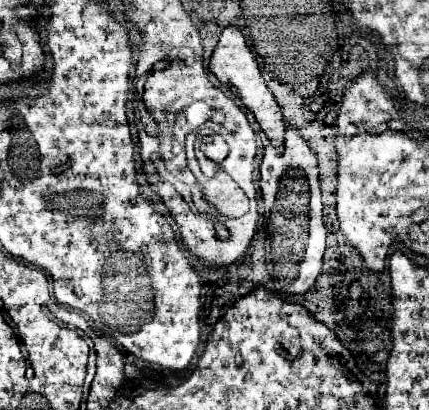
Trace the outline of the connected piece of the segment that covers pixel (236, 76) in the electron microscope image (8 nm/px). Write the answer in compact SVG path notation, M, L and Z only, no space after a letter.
M227 26L211 54L211 60L209 60L209 70L219 78L221 84L229 86L243 102L243 106L247 110L253 112L255 120L259 122L261 130L267 134L269 142L275 146L277 152L283 152L285 148L285 124L283 124L283 116L281 116L281 108L277 106L273 94L269 92L269 88L265 86L263 78L261 78L261 70L253 58L253 52L247 48L245 44L245 38L243 34L233 28L233 26Z

